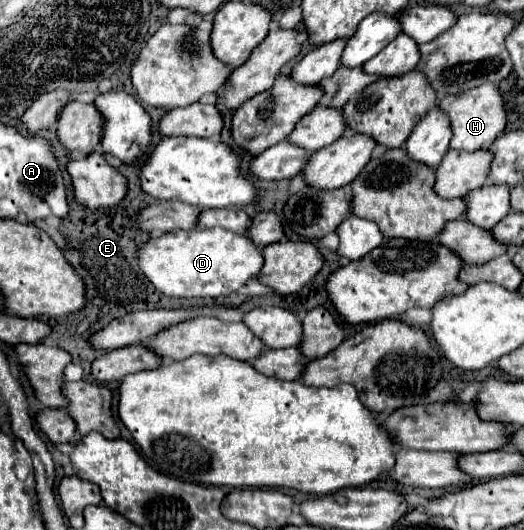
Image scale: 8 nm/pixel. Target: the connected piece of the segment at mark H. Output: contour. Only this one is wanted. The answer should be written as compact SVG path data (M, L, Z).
M483 84L465 92L459 92L457 96L449 96L439 102L439 106L449 114L451 126L453 126L453 140L451 148L475 152L479 148L489 148L505 130L507 114L503 108L503 96L497 84Z

